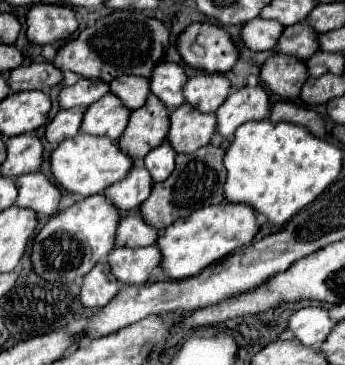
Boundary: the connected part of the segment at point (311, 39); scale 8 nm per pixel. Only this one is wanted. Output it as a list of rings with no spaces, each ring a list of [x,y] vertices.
[[[305,22],[287,26],[275,46],[279,54],[287,54],[299,60],[311,58],[317,52],[317,48],[317,34]]]

